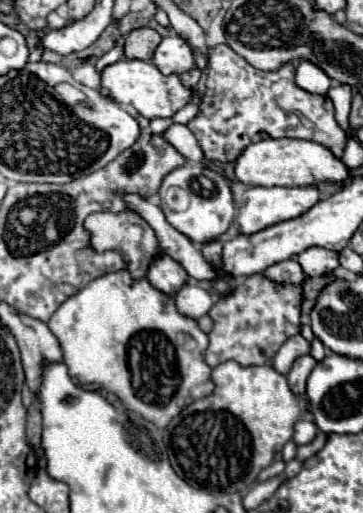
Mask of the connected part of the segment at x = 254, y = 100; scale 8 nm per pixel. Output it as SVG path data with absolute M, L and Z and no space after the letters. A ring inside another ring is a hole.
M219 44L215 48L211 48L211 52L209 52L207 90L205 90L205 96L199 104L199 114L189 122L189 130L195 134L207 162L217 162L217 160L219 162L233 162L233 160L237 160L237 156L241 156L241 152L249 144L255 144L255 142L261 142L267 138L313 140L313 142L319 142L325 148L329 148L337 158L343 156L343 150L347 144L347 136L335 120L335 110L333 110L331 98L329 96L313 96L311 92L297 88L293 62L283 64L277 72L257 70L245 58L237 56L227 44ZM293 110L299 110L309 120L309 124L303 124L301 118Z

